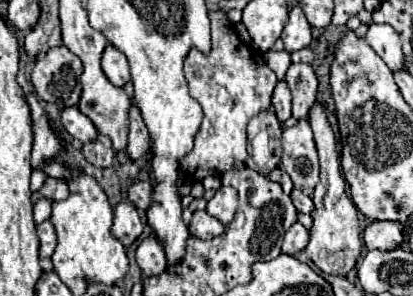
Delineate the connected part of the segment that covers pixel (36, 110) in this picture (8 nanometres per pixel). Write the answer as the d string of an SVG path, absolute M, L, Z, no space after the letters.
M28 93L26 95L26 103L30 107L30 113L32 113L32 121L34 121L34 147L32 147L32 167L34 169L40 169L42 167L42 159L54 159L60 151L62 151L62 145L56 137L56 133L50 129L48 125L48 119L44 117L44 109L42 105L38 103L36 95L34 93Z

